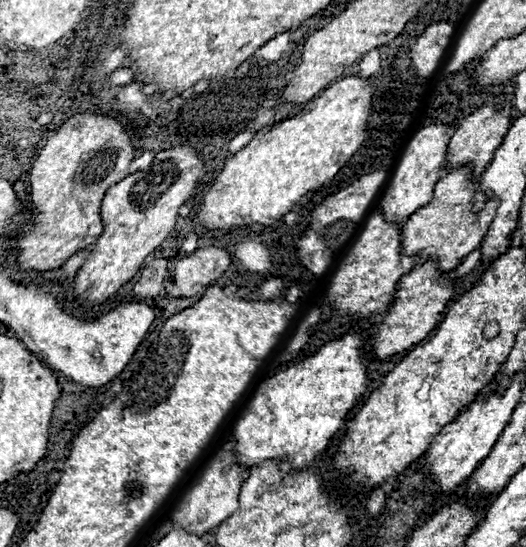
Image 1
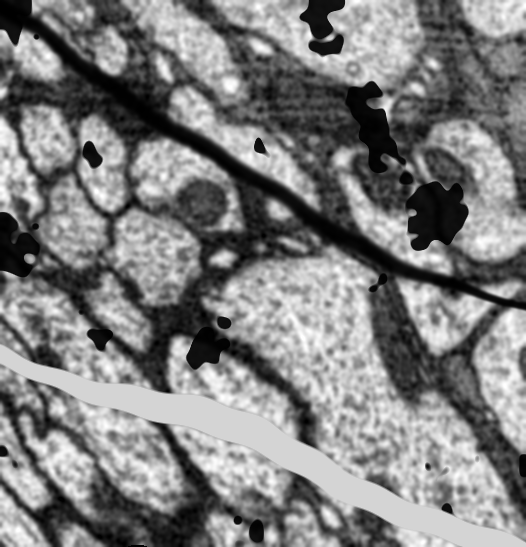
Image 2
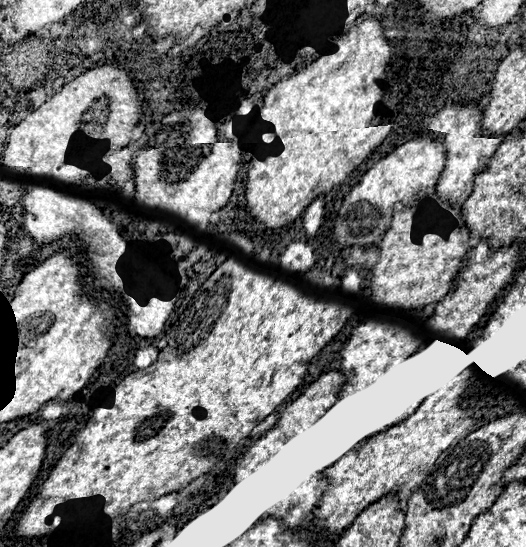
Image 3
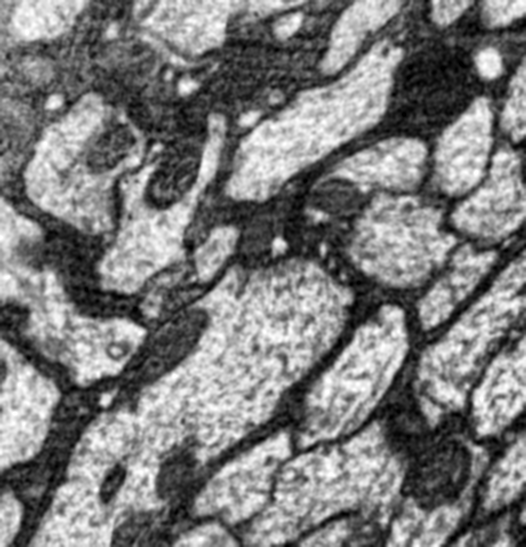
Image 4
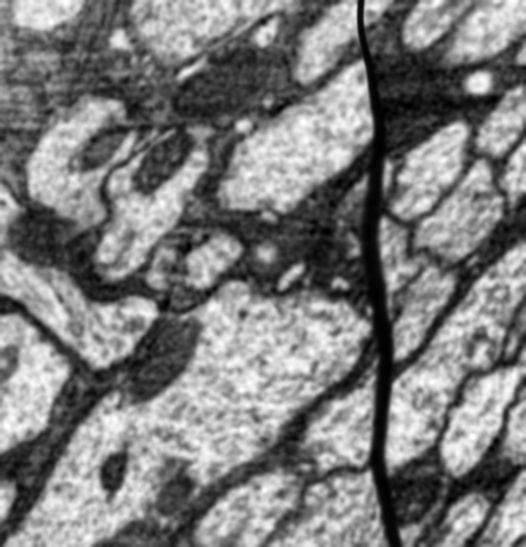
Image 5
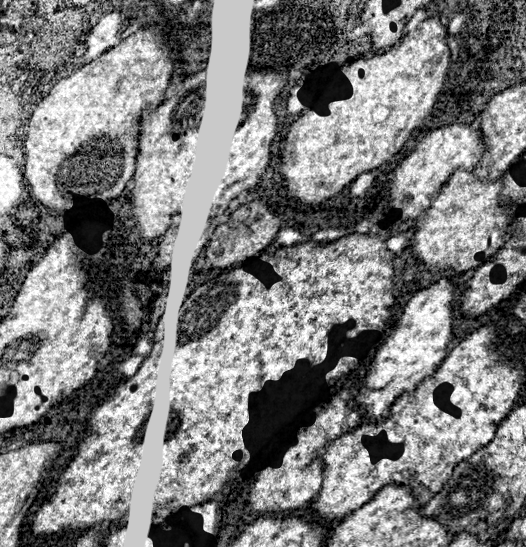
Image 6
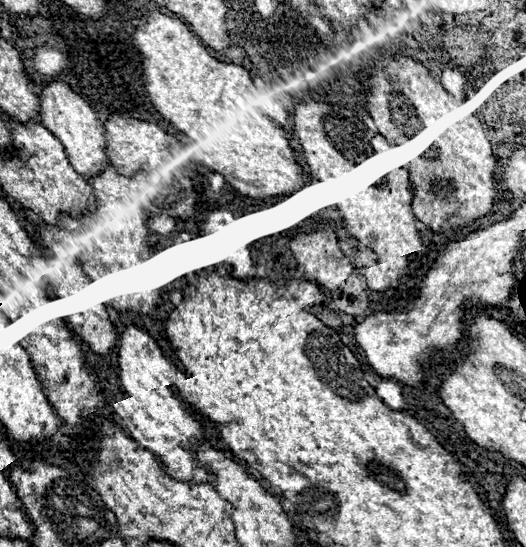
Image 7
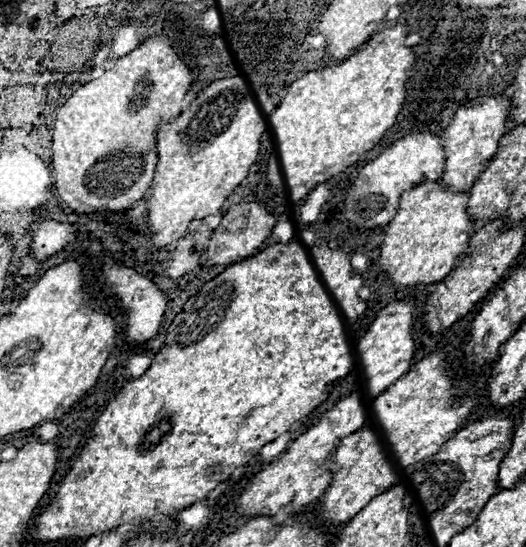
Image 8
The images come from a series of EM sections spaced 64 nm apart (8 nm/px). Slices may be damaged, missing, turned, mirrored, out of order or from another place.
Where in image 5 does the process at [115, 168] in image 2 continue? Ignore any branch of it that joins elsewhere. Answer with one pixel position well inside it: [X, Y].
[434, 165]

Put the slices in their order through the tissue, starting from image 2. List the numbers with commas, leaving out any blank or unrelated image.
2, 1, 5, 4, 7, 3, 8, 6

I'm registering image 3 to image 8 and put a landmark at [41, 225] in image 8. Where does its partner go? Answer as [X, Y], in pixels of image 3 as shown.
[42, 197]

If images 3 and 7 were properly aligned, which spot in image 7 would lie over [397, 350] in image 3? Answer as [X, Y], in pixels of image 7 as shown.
[132, 416]

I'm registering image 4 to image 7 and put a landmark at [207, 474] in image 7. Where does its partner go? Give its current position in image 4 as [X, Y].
[314, 433]

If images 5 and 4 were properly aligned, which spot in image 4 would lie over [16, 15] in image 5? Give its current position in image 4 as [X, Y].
[0, 28]

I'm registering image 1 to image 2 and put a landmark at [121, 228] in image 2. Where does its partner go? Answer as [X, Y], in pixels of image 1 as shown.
[380, 241]

